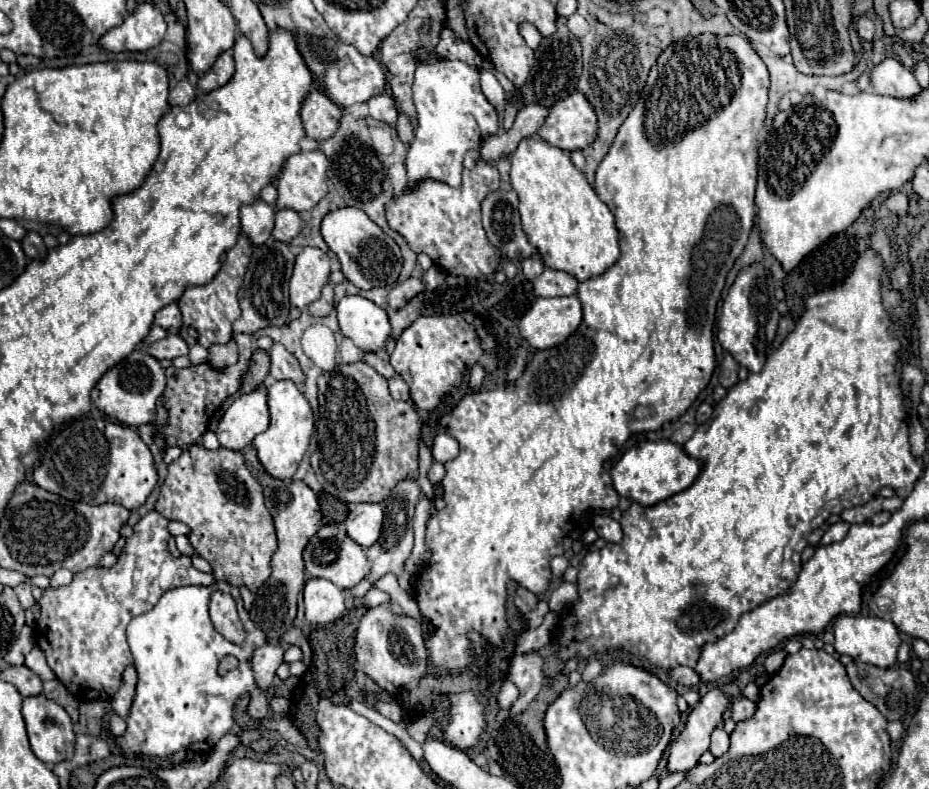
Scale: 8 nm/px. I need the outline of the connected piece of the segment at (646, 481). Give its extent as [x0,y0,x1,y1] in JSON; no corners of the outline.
[611,441,701,507]

